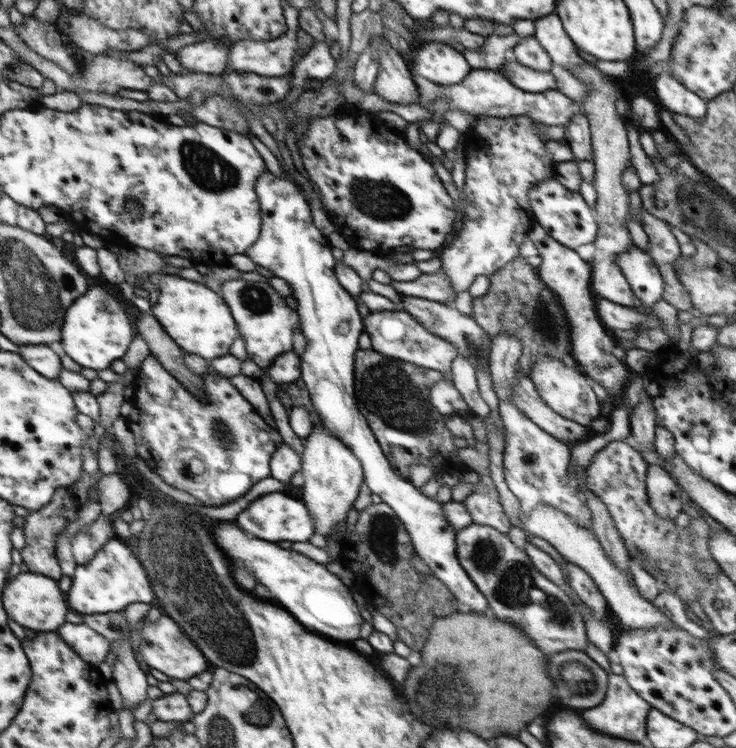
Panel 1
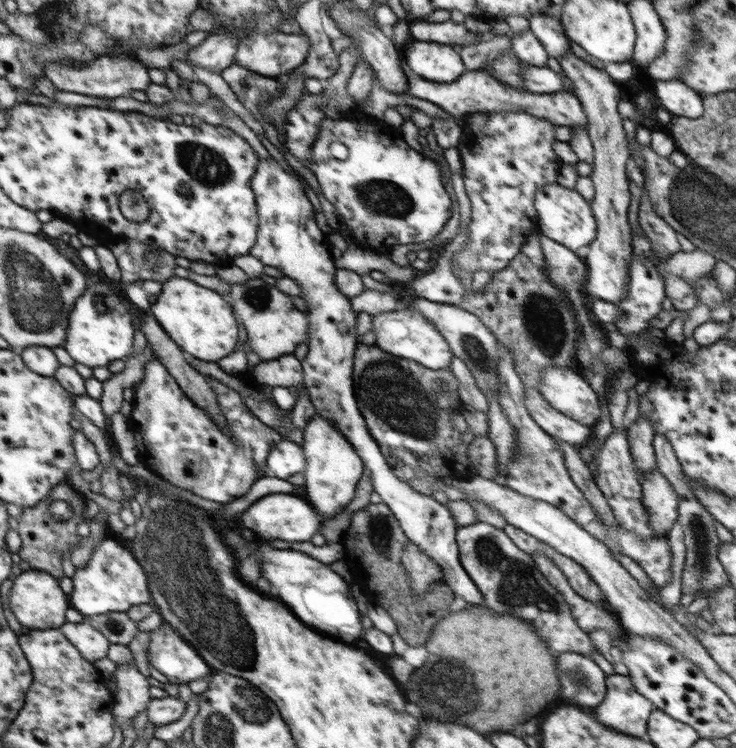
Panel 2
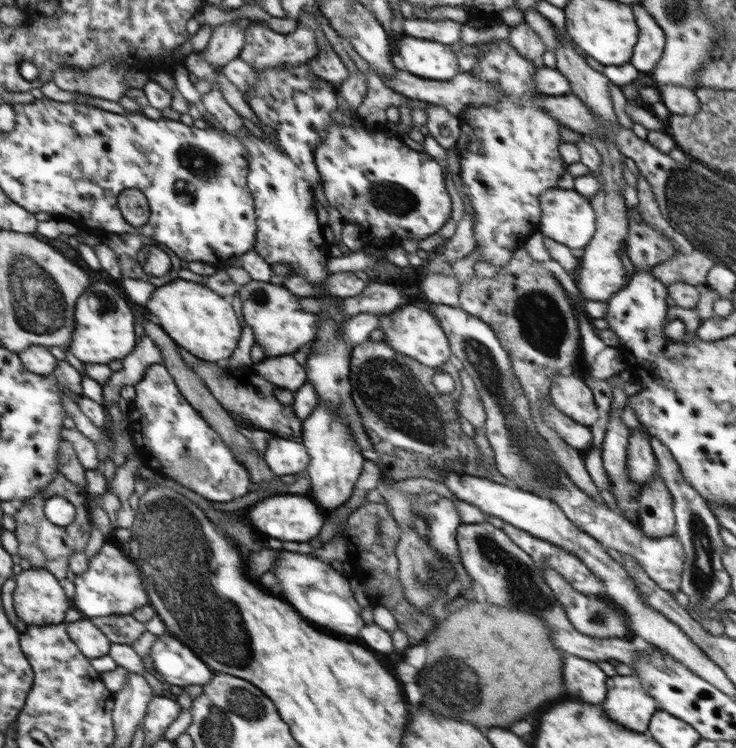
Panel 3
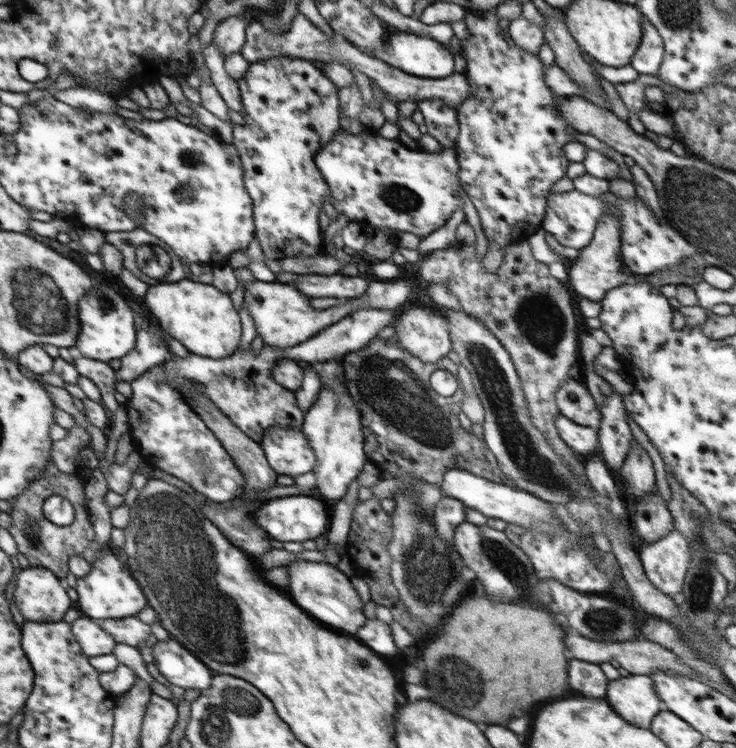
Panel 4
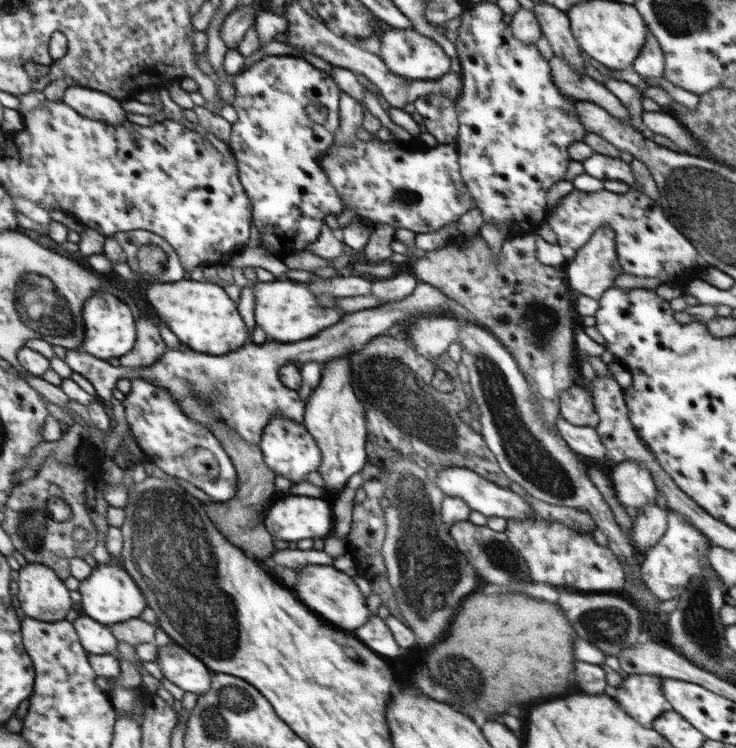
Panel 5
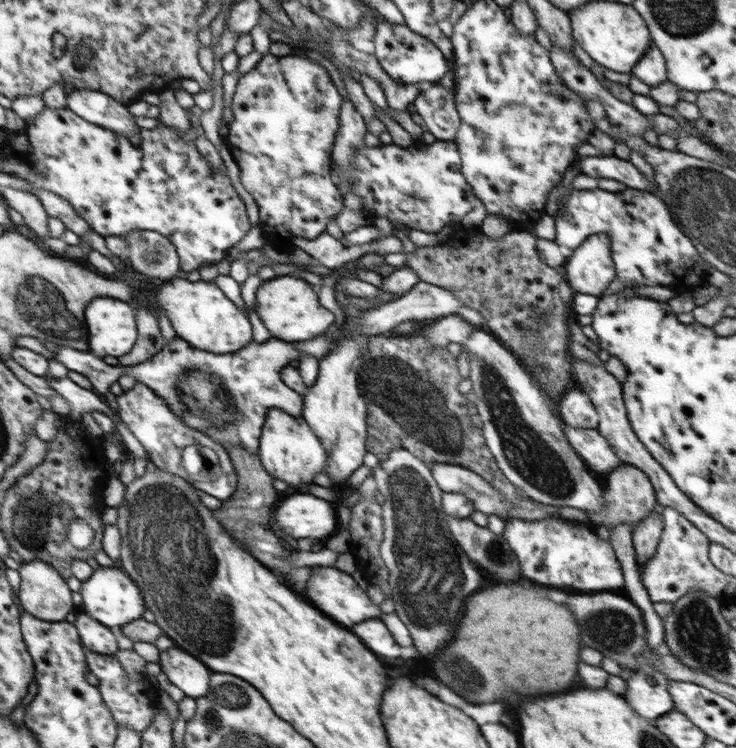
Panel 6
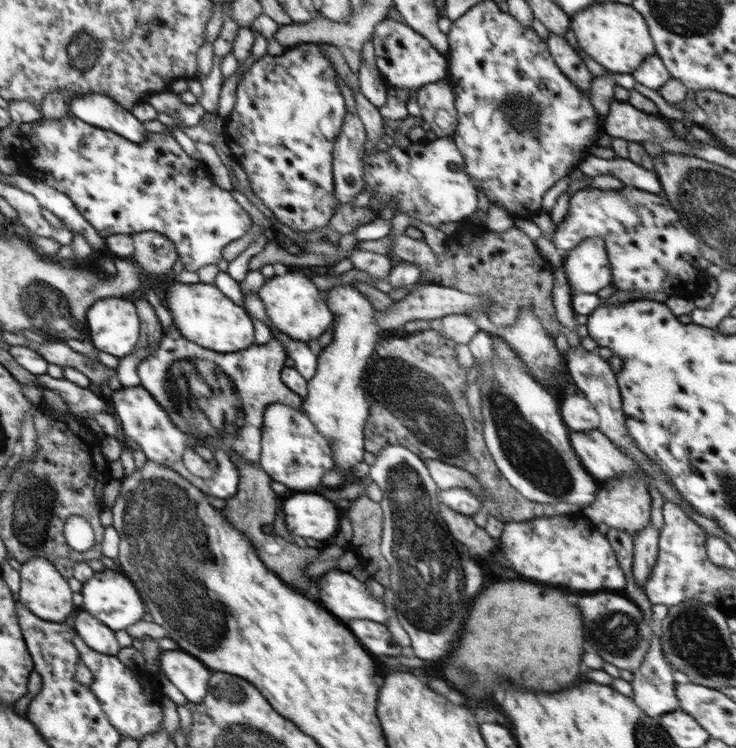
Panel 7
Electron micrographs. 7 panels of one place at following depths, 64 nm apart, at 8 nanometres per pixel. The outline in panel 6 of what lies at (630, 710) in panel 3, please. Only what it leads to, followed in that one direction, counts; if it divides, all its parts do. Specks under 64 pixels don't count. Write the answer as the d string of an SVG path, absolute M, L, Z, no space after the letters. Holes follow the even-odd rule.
M646 666L640 671L635 670L627 680L628 690L620 696L624 696L630 702L634 712L648 720L655 720L675 709L674 701L668 693L670 681L660 671Z

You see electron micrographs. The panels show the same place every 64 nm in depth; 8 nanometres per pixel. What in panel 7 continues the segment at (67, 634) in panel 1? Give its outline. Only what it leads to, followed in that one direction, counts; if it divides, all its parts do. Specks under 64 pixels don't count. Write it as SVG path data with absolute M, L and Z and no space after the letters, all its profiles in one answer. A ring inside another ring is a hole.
M80 609L75 615L74 629L76 635L96 652L115 656L121 650L115 632L109 628L109 625L86 610Z

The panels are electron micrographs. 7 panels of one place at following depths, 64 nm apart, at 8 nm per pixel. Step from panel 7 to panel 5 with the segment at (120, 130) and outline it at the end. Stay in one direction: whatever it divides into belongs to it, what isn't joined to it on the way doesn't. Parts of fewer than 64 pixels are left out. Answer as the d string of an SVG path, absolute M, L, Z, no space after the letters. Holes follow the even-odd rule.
M71 85L64 91L63 101L83 117L106 121L116 128L128 122L121 101L94 89Z

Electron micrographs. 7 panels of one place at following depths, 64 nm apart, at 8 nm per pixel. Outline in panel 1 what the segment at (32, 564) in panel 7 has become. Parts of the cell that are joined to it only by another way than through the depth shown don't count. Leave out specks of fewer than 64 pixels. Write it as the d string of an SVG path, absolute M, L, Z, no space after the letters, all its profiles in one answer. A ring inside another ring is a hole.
M17 571L10 584L4 588L4 596L1 597L4 600L4 608L7 608L14 622L23 628L40 633L53 632L63 627L66 622L66 612L68 612L66 598L53 577L30 571L23 573Z

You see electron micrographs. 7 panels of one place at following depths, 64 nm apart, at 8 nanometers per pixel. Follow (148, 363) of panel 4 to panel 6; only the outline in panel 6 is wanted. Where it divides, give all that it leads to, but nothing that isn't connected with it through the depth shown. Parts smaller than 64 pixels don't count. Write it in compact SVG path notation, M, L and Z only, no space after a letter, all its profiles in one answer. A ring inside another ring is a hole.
M144 309L136 312L137 337L132 350L124 356L118 357L118 362L123 366L134 366L141 362L146 362L157 352L164 348L165 340L162 338L158 320L154 314Z

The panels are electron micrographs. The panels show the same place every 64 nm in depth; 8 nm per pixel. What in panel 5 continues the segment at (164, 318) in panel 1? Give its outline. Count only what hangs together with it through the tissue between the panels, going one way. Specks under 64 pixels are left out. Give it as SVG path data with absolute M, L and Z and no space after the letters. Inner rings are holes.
M182 279L174 284L154 284L148 288L146 295L160 320L178 336L182 344L196 352L222 356L247 342L246 323L238 312L237 304L216 283Z

